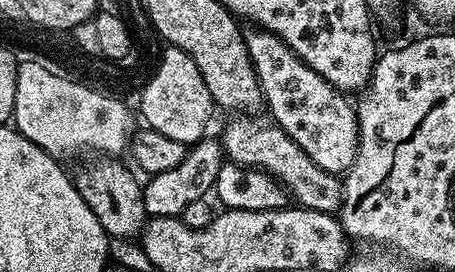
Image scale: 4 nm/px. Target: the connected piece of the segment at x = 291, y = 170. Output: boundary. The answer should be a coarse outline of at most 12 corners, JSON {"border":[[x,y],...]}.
{"border":[[240,114],[225,157],[261,168],[299,207],[339,213],[341,181],[279,126]]}

